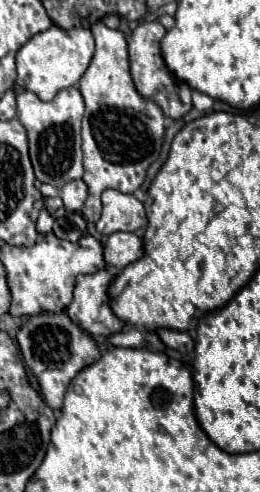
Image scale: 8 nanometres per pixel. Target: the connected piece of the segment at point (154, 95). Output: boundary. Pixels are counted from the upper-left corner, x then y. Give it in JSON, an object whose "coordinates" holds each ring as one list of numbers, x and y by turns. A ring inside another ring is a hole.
{"coordinates":[[142,21,128,39,128,51,130,51,130,73,134,79,134,85,138,93,146,99,156,101,162,111,172,119,182,119,192,109,192,89,174,79,174,75,166,69,164,59,160,55,160,39,166,35,166,29,158,21]]}

